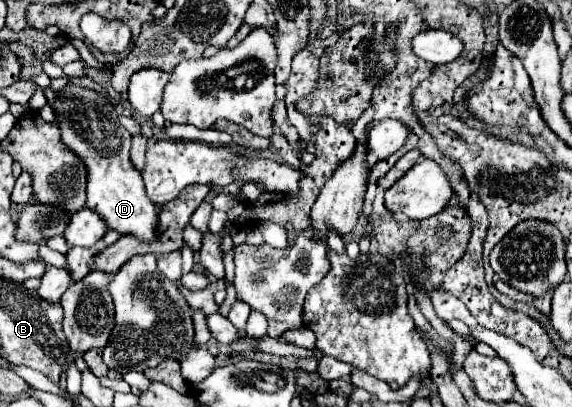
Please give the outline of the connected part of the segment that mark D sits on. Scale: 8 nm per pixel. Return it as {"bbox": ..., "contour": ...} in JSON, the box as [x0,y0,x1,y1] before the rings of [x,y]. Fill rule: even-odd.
{"bbox":[53,87,159,241],"contour":[[[65,87],[61,93],[57,93],[57,101],[53,103],[55,107],[55,115],[57,115],[57,123],[63,131],[63,141],[67,143],[67,147],[71,147],[71,151],[75,151],[83,163],[87,163],[87,173],[89,173],[89,181],[87,181],[87,207],[91,211],[95,211],[109,229],[121,233],[121,235],[133,235],[135,239],[143,239],[143,241],[155,241],[159,237],[159,215],[157,215],[157,207],[155,203],[151,203],[151,199],[145,193],[145,183],[141,179],[141,173],[135,171],[135,167],[129,161],[129,149],[131,149],[131,133],[119,125],[117,121],[117,111],[115,107],[101,97],[95,91],[89,89],[81,89],[81,87]]]}

